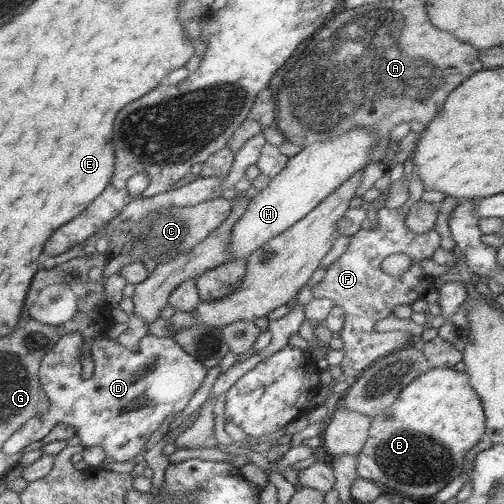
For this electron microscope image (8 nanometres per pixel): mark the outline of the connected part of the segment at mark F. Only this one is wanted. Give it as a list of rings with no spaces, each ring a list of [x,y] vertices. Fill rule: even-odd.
[[[380,205],[377,210],[378,225],[375,230],[359,230],[349,237],[345,252],[329,267],[323,270],[323,277],[313,283],[310,289],[312,298],[328,298],[344,312],[344,324],[339,332],[343,343],[343,357],[339,364],[343,374],[356,377],[379,357],[409,346],[415,337],[409,332],[375,332],[374,325],[392,313],[397,304],[411,305],[415,300],[423,299],[432,279],[422,273],[419,263],[430,259],[440,247],[440,238],[435,230],[425,234],[414,234],[407,229],[403,216],[398,209],[389,209]],[[391,254],[405,254],[411,257],[411,267],[407,273],[393,277],[381,271],[382,261]]]

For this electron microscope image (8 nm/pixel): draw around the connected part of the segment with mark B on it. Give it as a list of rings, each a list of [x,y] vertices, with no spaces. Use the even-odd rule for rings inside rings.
[[[451,367],[431,368],[427,372],[414,378],[409,384],[406,384],[397,395],[397,398],[387,408],[378,412],[375,416],[370,417],[370,427],[368,430],[367,440],[356,454],[357,465],[356,473],[359,478],[373,481],[375,484],[384,487],[387,491],[403,493],[406,497],[417,498],[420,496],[431,496],[445,485],[452,482],[462,473],[464,454],[483,436],[485,430],[485,415],[482,409],[481,401],[477,393],[471,388],[468,376],[465,371],[453,370]]]

